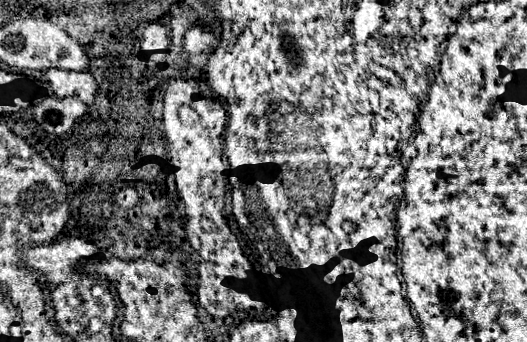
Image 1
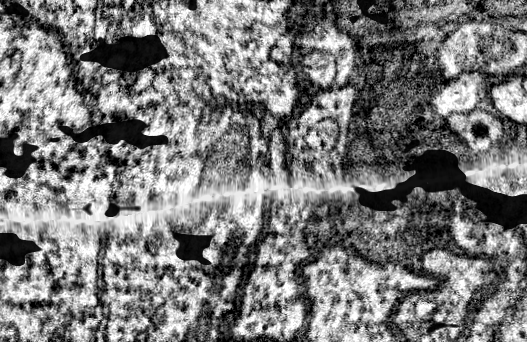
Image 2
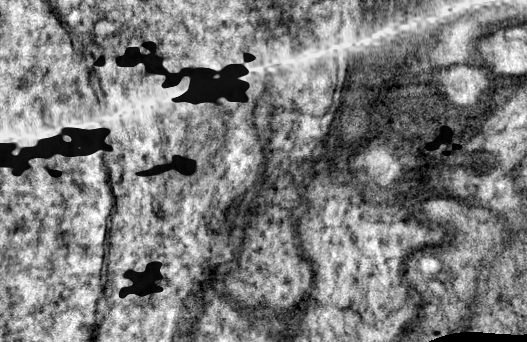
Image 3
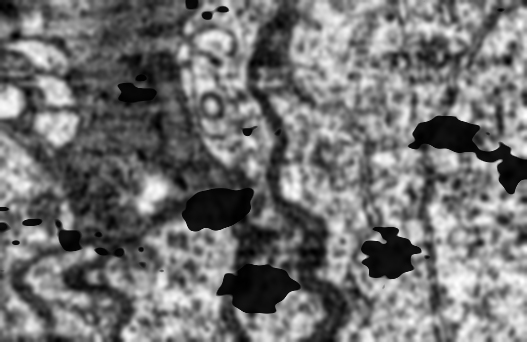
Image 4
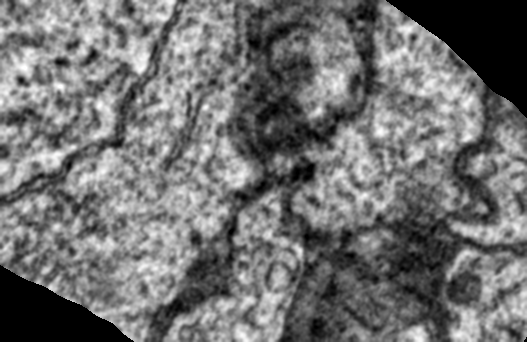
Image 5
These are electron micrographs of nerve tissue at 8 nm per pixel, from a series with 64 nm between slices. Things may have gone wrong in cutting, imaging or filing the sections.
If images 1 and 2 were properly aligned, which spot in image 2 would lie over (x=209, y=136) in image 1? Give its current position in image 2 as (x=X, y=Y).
(x=302, y=153)

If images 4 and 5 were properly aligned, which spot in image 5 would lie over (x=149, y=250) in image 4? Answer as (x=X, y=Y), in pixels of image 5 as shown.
(x=405, y=196)

